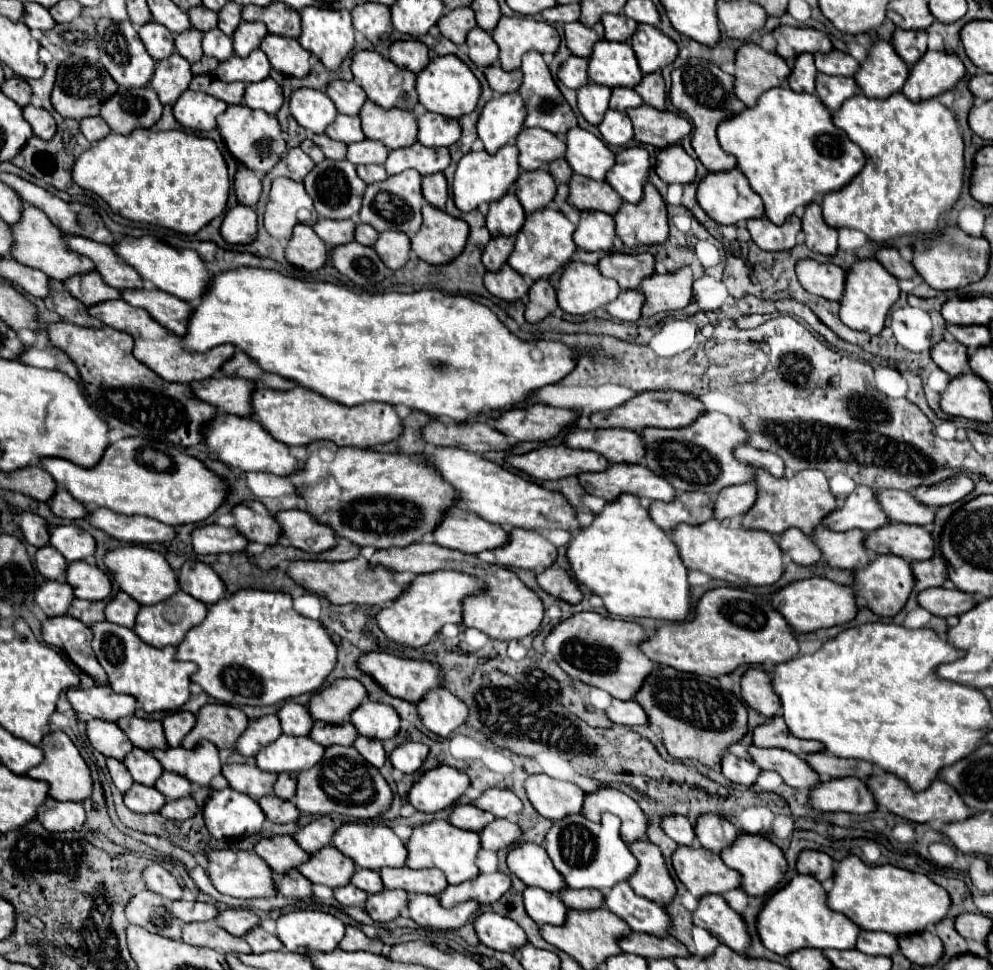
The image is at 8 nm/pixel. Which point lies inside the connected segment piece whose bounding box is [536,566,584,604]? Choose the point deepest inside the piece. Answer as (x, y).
(555, 581)

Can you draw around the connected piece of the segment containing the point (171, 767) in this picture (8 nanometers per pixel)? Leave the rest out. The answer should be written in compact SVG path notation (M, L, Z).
M200 742L194 750L186 750L182 746L152 750L152 756L162 764L164 770L182 774L200 786L210 786L210 780L222 770L218 748L212 742Z

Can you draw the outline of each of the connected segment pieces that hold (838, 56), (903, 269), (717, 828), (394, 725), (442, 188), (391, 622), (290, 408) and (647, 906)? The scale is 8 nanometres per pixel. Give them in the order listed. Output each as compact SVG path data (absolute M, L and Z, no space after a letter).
M832 48L830 54L814 54L814 62L820 72L832 76L854 76L860 66L850 54L836 48Z
M892 246L880 248L880 250L874 254L874 258L876 258L876 260L878 260L878 262L880 262L892 276L896 276L898 280L912 278L912 276L916 274L914 266L912 266L910 262L906 262L906 260L898 254L898 250L892 248Z
M700 814L694 824L694 832L696 840L712 852L722 852L738 836L736 828L718 814Z
M364 702L360 704L352 714L350 722L358 730L358 734L376 738L376 740L388 740L394 738L400 730L400 716L392 706L380 704L380 702Z
M442 172L438 174L430 174L422 178L422 194L426 198L428 204L436 206L436 208L444 208L446 200L448 200L448 184Z
M440 570L432 574L422 574L418 576L408 590L396 598L388 608L382 608L378 614L378 626L380 630L394 642L406 644L412 648L420 648L428 644L444 624L460 624L462 622L462 600L472 594L480 594L484 590L484 584L468 576L464 572L450 572L450 570Z
M296 386L286 392L272 388L256 388L252 394L252 408L258 422L262 422L262 426L278 442L284 442L288 446L308 446L318 440L330 440L338 446L370 448L376 444L392 442L402 434L402 420L390 404L368 402L348 408L302 386Z
M618 882L618 886L610 888L604 894L604 906L620 916L632 932L646 932L654 936L662 936L668 932L670 916L652 900L638 896L628 882Z

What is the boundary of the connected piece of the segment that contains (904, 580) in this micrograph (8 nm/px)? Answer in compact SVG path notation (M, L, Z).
M878 556L874 562L870 562L864 570L856 572L856 598L860 604L864 604L868 610L872 610L878 616L896 616L908 602L910 592L914 588L914 574L910 562L902 560L900 556Z

